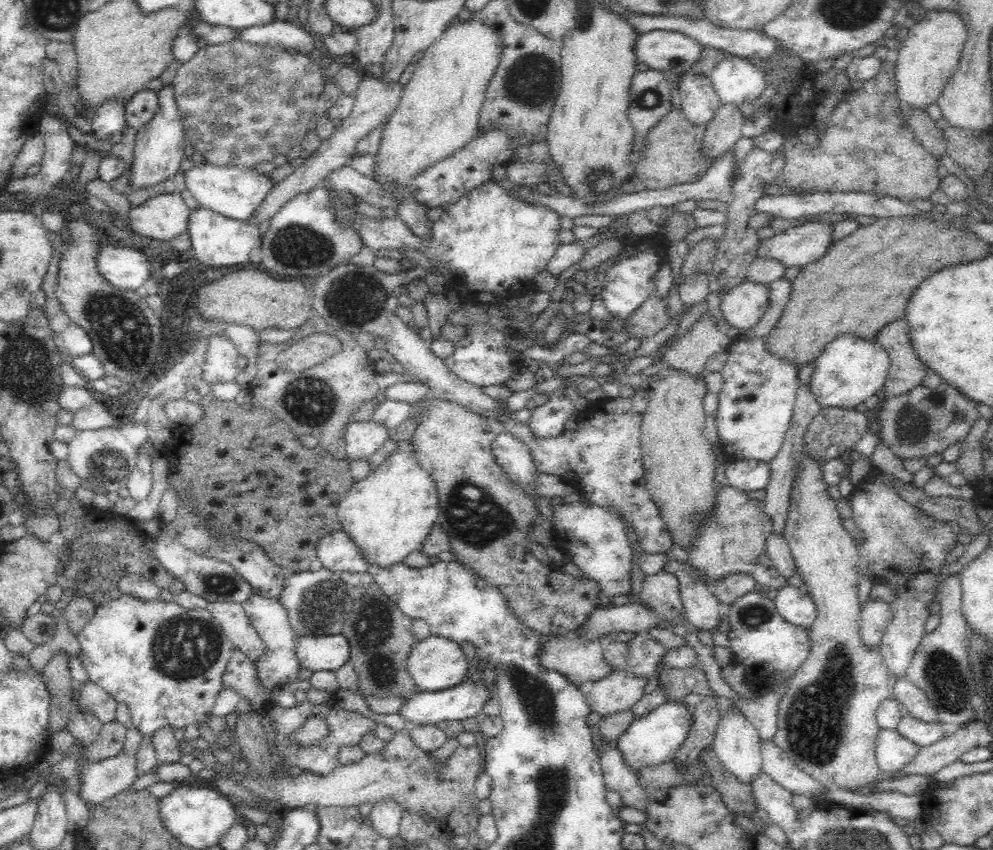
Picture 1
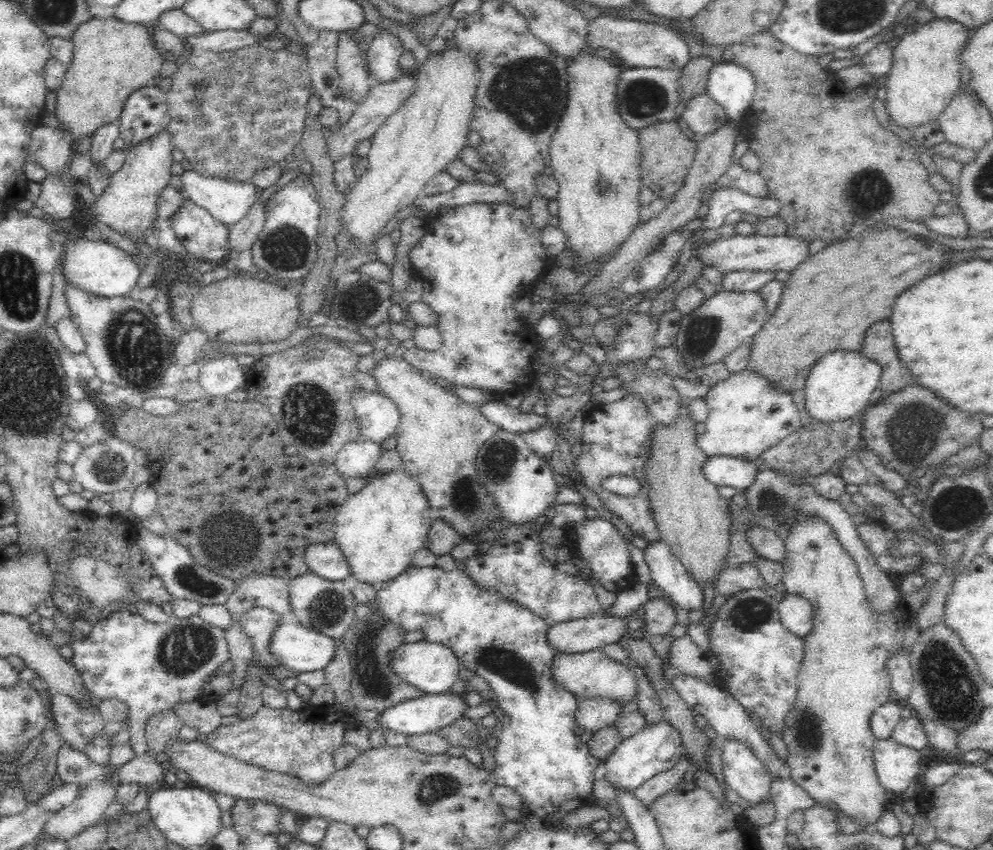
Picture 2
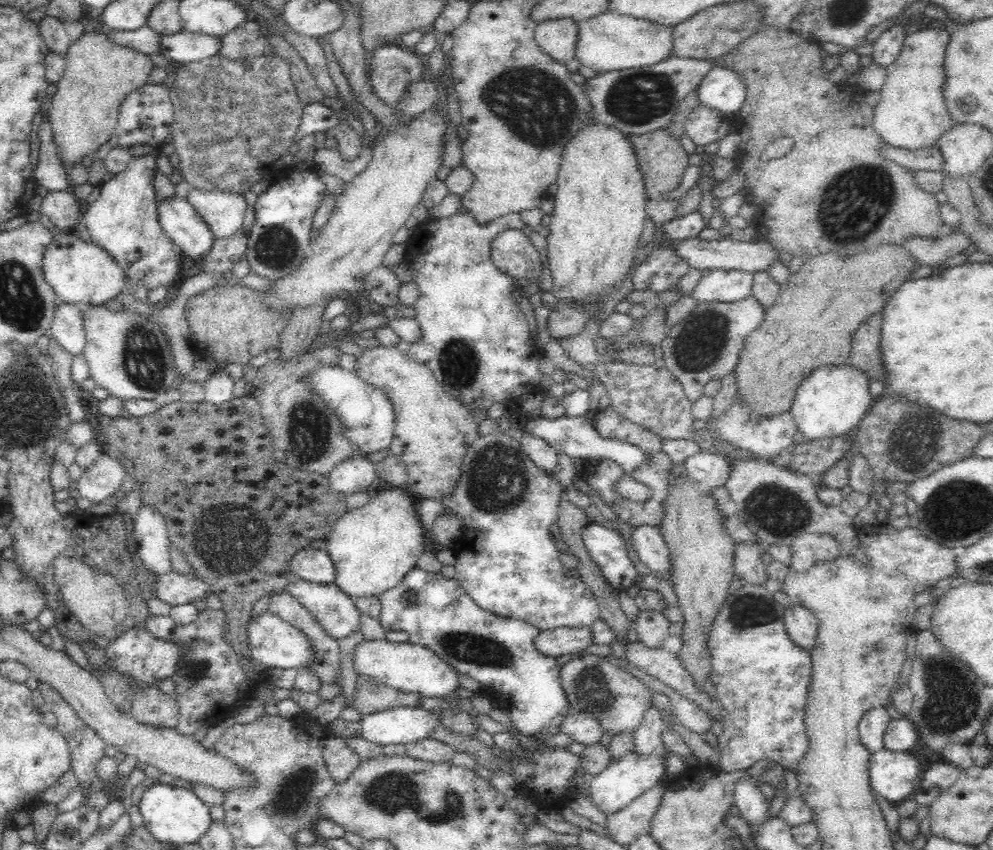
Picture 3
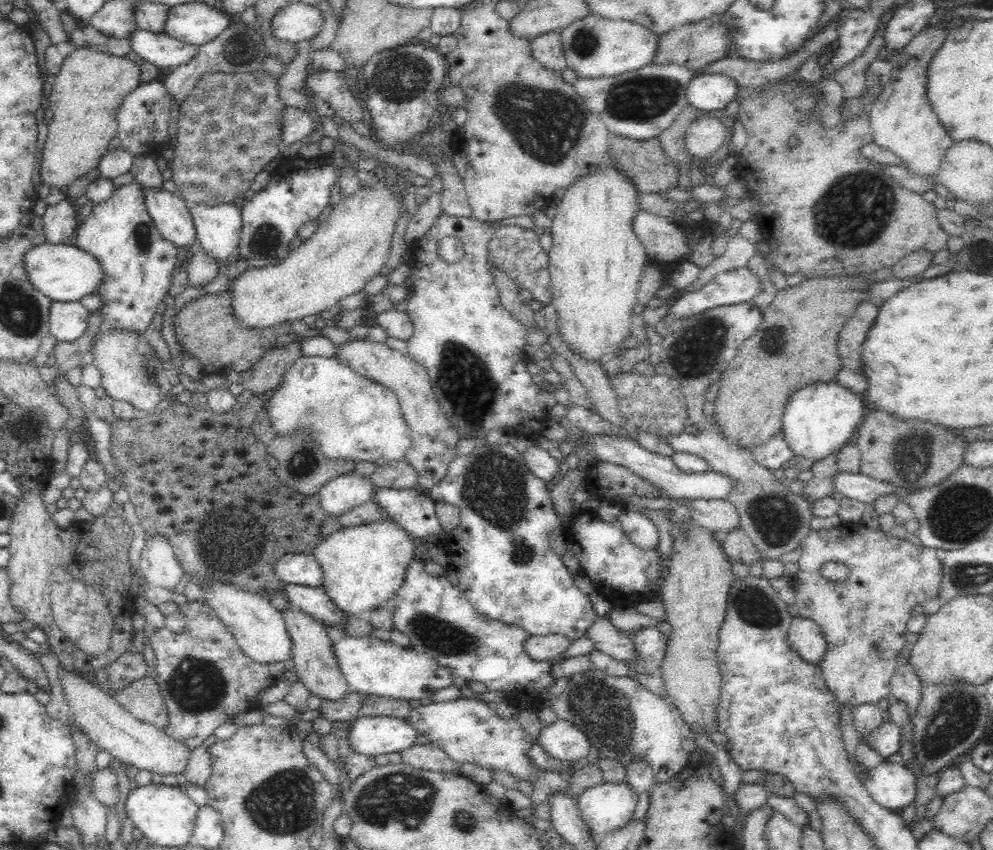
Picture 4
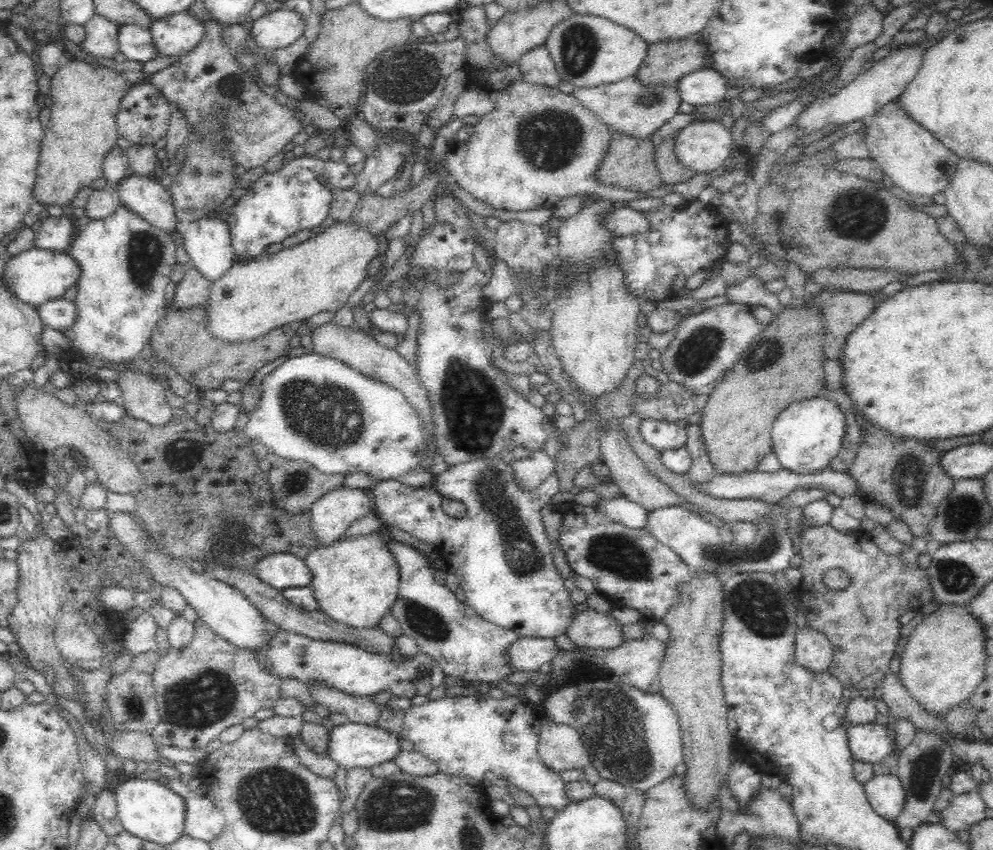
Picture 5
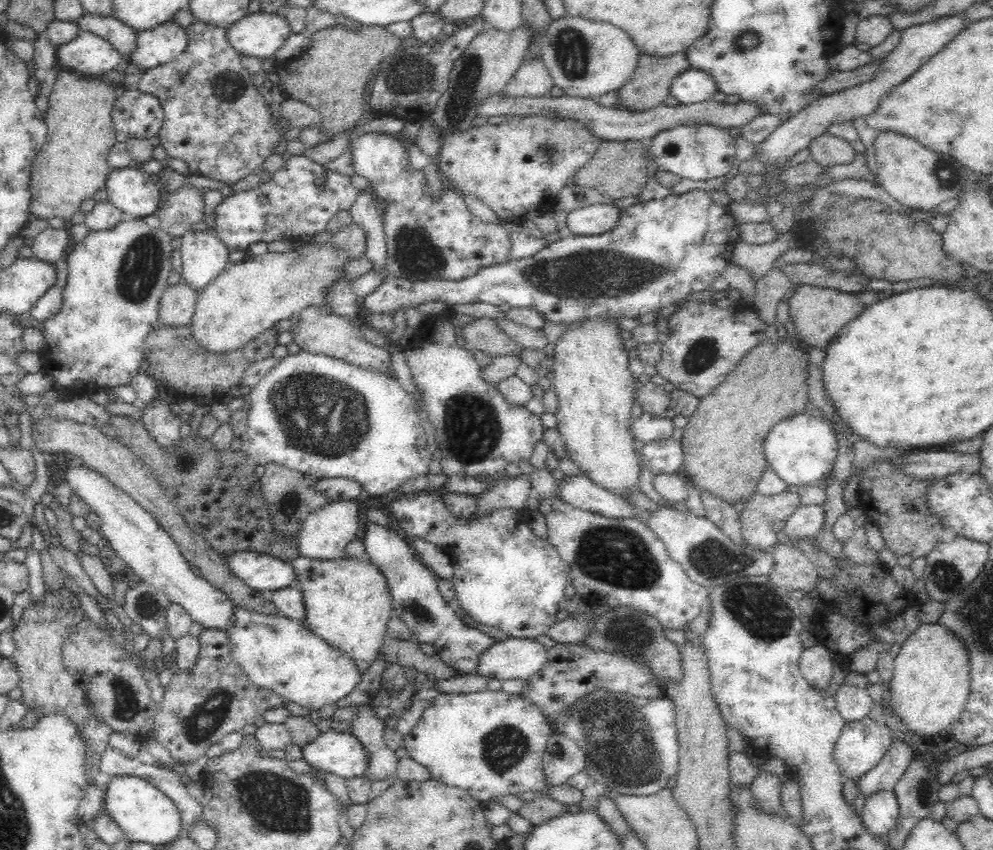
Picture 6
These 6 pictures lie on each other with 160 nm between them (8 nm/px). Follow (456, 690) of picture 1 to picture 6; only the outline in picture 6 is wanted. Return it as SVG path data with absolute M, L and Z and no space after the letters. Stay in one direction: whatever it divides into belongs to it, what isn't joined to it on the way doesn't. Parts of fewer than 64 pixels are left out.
M330 729L306 746L300 747L302 760L314 770L351 779L362 777L368 755L356 736L348 731L336 732Z

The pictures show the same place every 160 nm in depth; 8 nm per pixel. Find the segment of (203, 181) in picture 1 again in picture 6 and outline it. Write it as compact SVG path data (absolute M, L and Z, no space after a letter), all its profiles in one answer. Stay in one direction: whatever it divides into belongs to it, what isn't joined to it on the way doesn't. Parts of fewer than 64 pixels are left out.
M198 227L185 232L181 236L181 280L198 292L230 264L229 251L214 231L208 228L203 230Z

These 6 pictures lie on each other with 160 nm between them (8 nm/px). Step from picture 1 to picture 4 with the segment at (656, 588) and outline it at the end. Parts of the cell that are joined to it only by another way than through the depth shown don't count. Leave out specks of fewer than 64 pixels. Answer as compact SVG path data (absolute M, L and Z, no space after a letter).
M644 628L638 630L631 639L634 643L634 658L625 661L630 667L630 678L657 674L665 656L667 637L656 628Z

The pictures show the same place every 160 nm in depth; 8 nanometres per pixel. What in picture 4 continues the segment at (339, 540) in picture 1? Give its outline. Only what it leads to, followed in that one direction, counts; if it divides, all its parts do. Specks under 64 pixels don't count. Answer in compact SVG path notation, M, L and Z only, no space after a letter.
M290 553L281 556L272 566L274 574L283 584L320 587L322 569L313 553Z

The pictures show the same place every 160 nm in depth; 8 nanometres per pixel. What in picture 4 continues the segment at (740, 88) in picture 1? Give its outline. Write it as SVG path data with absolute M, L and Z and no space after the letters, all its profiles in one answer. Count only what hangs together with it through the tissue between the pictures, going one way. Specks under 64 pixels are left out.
M696 74L686 88L687 104L704 111L725 108L736 94L736 81L721 74Z

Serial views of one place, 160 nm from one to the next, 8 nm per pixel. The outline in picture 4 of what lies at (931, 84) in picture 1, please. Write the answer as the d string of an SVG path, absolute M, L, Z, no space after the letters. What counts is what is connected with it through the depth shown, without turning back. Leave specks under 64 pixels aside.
M928 24L895 57L888 60L893 69L889 83L881 95L868 107L871 142L888 149L902 159L902 167L924 176L937 176L946 151L952 146L952 137L944 130L932 105L926 97L926 70L946 38L946 31L939 24Z

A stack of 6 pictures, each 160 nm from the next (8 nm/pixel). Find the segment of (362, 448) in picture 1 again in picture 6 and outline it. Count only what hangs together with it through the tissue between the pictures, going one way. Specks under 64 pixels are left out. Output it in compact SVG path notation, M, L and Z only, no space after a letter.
M356 500L331 501L308 515L298 533L298 555L314 560L337 561L344 555L344 549L352 542L354 534L359 532L362 518L360 506Z

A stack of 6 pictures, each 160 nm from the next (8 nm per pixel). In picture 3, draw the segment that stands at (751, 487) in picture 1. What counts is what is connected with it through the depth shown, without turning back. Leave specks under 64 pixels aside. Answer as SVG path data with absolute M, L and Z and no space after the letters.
M696 452L681 463L689 475L689 482L702 482L711 489L723 486L730 475L730 463L724 455Z

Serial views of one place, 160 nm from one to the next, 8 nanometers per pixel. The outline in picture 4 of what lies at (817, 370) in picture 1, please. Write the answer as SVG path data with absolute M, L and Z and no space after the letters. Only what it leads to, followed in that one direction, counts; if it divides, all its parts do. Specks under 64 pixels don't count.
M834 381L810 384L798 390L785 406L781 427L786 445L792 449L792 456L801 456L815 463L842 448L854 439L864 416L865 404L862 394L853 394Z

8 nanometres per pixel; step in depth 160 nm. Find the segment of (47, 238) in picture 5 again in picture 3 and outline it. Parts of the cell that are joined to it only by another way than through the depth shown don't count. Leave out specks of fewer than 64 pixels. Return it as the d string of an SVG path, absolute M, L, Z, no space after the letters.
M72 189L66 191L49 191L43 198L40 212L46 216L58 232L72 228L79 222L80 202L76 199Z

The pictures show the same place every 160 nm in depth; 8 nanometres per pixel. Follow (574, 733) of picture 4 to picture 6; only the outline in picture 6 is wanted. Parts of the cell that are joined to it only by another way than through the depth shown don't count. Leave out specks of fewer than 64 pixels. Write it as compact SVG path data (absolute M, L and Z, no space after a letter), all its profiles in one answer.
M552 732L543 754L543 771L548 786L558 786L585 770L580 747L565 734Z

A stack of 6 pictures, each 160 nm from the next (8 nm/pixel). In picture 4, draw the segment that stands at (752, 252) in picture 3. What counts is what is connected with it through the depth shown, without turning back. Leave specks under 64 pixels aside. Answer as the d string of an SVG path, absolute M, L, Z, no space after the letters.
M641 208L636 210L632 218L632 231L640 239L646 254L664 262L684 258L690 252L686 245L686 237L679 227L679 223L672 223L663 216L646 212Z

